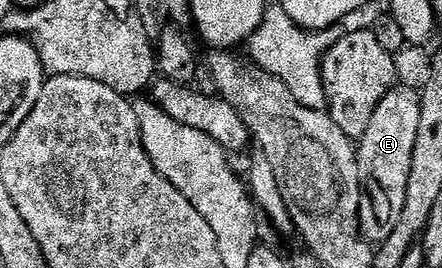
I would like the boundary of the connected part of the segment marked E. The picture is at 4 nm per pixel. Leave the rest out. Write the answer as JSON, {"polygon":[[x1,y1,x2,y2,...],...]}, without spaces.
{"polygon":[[391,87,378,103,368,128,356,144,358,169,361,172,359,198,361,235,370,242,381,242,390,234,406,197,408,174,412,170,412,150,420,124,417,95,406,88]]}

